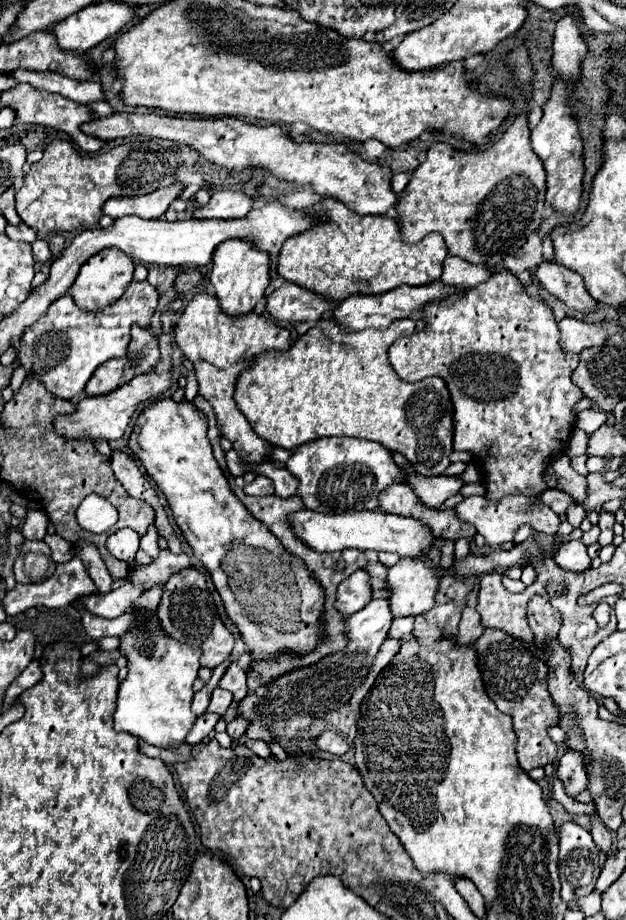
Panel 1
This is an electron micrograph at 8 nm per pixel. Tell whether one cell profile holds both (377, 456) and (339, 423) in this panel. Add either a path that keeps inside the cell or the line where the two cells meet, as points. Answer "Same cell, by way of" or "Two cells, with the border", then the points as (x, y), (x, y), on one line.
Two cells, with the border (305, 443), (324, 437), (348, 436), (380, 443), (382, 447), (386, 447), (386, 449), (393, 452)

